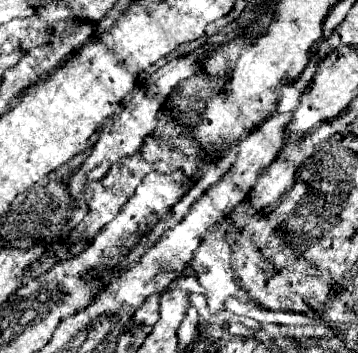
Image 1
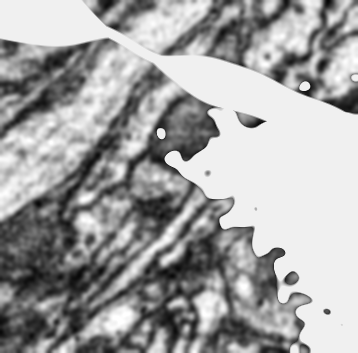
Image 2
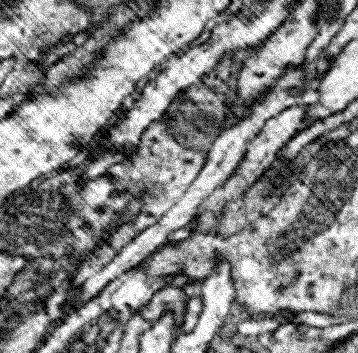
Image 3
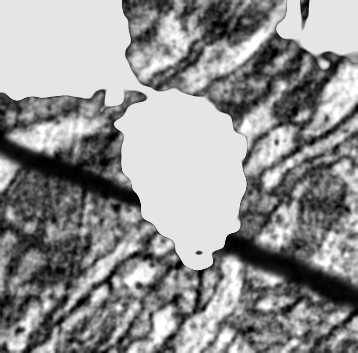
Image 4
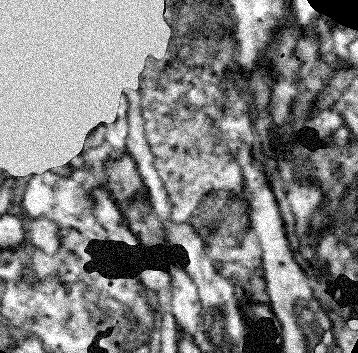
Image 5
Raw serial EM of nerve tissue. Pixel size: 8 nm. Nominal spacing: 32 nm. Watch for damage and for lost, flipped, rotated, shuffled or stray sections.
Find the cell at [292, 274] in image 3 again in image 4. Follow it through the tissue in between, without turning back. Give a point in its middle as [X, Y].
[314, 249]

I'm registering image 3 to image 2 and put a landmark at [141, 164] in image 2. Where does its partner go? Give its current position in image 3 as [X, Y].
[151, 137]

